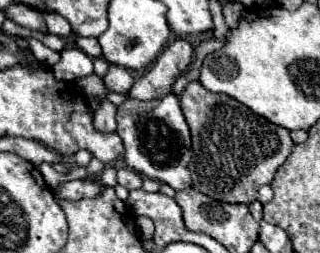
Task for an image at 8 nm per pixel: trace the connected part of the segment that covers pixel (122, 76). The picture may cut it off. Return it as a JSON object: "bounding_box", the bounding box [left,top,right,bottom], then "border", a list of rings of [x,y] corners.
{"bounding_box":[103,65,133,93],"border":[[[109,65],[109,73],[103,77],[103,81],[109,87],[109,91],[119,91],[119,93],[129,93],[133,85],[133,77],[129,75],[129,71],[117,65]]]}

